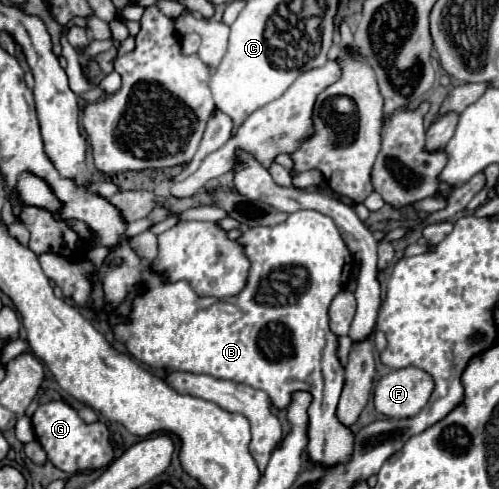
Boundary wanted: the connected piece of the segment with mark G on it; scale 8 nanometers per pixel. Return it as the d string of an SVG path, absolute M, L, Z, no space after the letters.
M52 401L42 403L36 413L32 415L34 433L40 445L44 447L48 459L54 467L58 467L64 473L78 473L88 469L104 469L114 459L114 445L110 441L110 429L104 421L96 423L84 423L78 413L66 405L64 401Z

